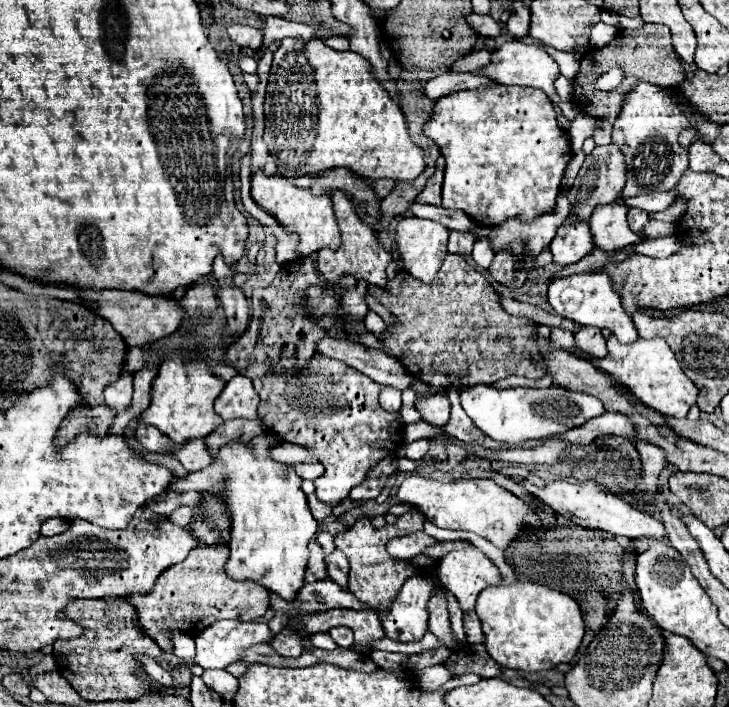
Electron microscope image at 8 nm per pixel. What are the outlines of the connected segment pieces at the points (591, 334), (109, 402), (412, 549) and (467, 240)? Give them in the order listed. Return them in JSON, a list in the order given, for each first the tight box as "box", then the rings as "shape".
[{"box":[574,326,608,358],"shape":[[[582,326],[580,332],[576,332],[574,340],[576,340],[576,348],[580,348],[582,352],[588,352],[592,358],[604,358],[608,354],[606,342],[604,342],[598,328],[592,328],[592,326],[584,328]]]},{"box":[104,372,132,412],"shape":[[[124,372],[116,384],[110,384],[104,390],[106,406],[110,406],[114,412],[122,412],[130,408],[132,402],[132,378]]]},{"box":[388,532,436,558],"shape":[[[416,532],[408,536],[394,538],[388,542],[388,552],[396,558],[412,558],[416,554],[422,554],[428,546],[436,544],[434,538],[430,538],[426,532]]]},{"box":[448,232,474,254],"shape":[[[450,232],[450,240],[448,240],[448,252],[456,252],[456,254],[470,254],[474,246],[474,236],[472,234],[462,234],[462,232]]]}]

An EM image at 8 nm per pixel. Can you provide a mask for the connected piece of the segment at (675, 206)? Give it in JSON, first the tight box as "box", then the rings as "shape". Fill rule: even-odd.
{"box":[650,198,686,222],"shape":[[[676,198],[676,200],[672,202],[672,206],[668,206],[668,208],[662,210],[662,212],[652,214],[650,218],[652,218],[652,220],[662,220],[662,222],[676,222],[676,220],[684,214],[684,210],[686,210],[686,202],[684,202],[682,198]]]}

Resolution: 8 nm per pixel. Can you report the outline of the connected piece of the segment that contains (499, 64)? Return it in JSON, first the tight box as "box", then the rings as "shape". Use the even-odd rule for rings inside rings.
{"box":[478,40,560,100],"shape":[[[508,40],[502,48],[494,50],[492,58],[490,58],[490,64],[484,66],[482,70],[478,70],[480,76],[486,76],[486,78],[490,78],[498,84],[516,84],[516,86],[540,88],[550,96],[550,100],[554,100],[554,96],[556,96],[554,80],[556,80],[558,72],[560,72],[558,64],[542,48],[528,46],[528,44],[522,44],[518,40]]]}

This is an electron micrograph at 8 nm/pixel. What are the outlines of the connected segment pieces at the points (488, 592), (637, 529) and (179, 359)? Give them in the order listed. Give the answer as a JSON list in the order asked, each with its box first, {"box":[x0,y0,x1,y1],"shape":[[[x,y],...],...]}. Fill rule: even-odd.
[{"box":[476,582,584,672],"shape":[[[514,582],[510,586],[492,586],[480,592],[476,600],[476,614],[482,622],[482,630],[486,636],[486,650],[488,654],[506,668],[524,670],[524,672],[540,672],[552,670],[560,662],[572,662],[582,638],[584,638],[584,620],[580,606],[574,598],[556,592],[542,584],[532,582]]]},{"box":[522,480,666,538],"shape":[[[522,480],[524,490],[532,496],[536,496],[542,504],[550,506],[554,512],[570,518],[574,524],[582,528],[594,528],[594,530],[604,530],[614,536],[626,536],[626,538],[658,538],[666,534],[666,528],[660,520],[654,516],[646,516],[644,512],[628,506],[624,500],[616,500],[602,484],[594,480],[586,480],[580,484],[570,484],[566,480],[554,480],[546,484],[544,488],[538,488],[530,484],[528,480]]]},{"box":[140,352,224,450],"shape":[[[176,352],[174,358],[166,360],[160,366],[158,376],[152,382],[152,402],[142,412],[140,422],[160,428],[160,432],[170,440],[170,450],[190,440],[204,438],[224,424],[224,420],[214,412],[214,400],[220,396],[222,388],[224,382],[210,374],[206,362],[202,362],[200,358],[184,358],[180,352]]]}]

